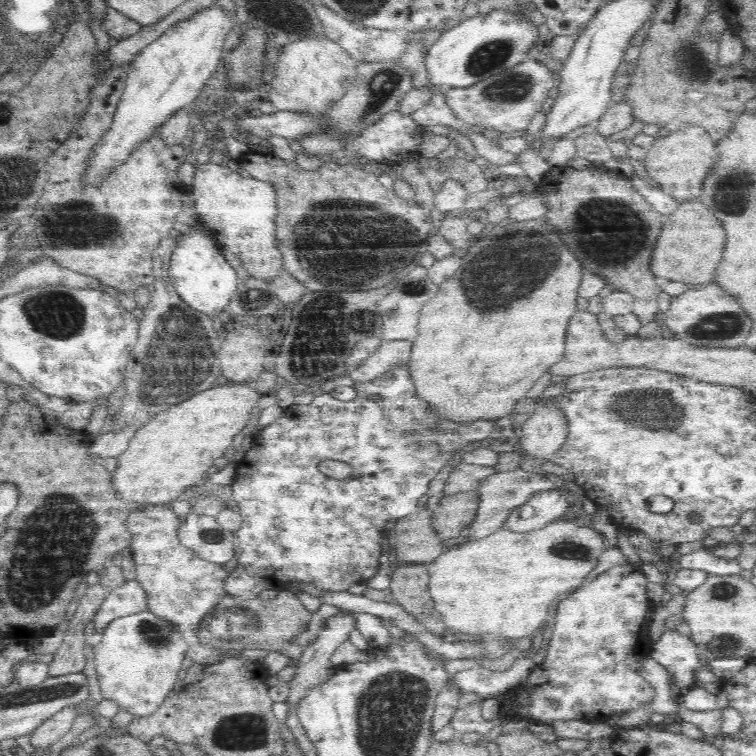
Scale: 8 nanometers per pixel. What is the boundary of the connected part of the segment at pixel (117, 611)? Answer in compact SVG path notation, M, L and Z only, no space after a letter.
M136 579L126 581L110 592L93 614L95 632L102 634L110 621L144 610L147 610L147 592Z

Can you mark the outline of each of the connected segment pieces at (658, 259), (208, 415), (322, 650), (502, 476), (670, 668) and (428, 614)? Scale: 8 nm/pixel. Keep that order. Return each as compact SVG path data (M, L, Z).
M698 199L684 202L678 212L662 226L662 234L652 254L651 272L656 278L680 281L694 287L694 284L714 283L712 272L720 264L722 252L726 246L726 232L722 230L720 220L716 220Z
M248 383L230 384L232 386L210 388L182 404L158 412L144 428L134 433L128 450L117 457L118 470L114 470L114 488L124 500L148 502L132 504L132 507L171 504L183 498L186 488L202 483L214 460L222 458L232 446L234 438L246 428L263 394Z
M350 615L330 616L324 620L322 632L318 634L318 638L309 646L303 648L301 657L296 661L296 670L293 679L289 682L289 693L286 702L297 706L298 702L314 688L324 684L324 680L332 678L332 672L336 672L336 666L332 664L330 658L336 648L338 648L346 639L349 638L349 633L355 628L355 619Z
M520 467L510 471L492 473L484 477L476 488L479 491L479 506L474 523L466 531L467 535L470 534L468 537L470 540L479 539L500 530L514 508L528 502L528 499L535 492L552 488L556 488L555 484L547 479L546 474L541 471L528 472Z
M676 629L674 631L664 632L657 641L652 642L649 656L666 668L673 696L678 701L682 694L697 685L698 680L695 677L696 670L700 670L700 668L706 665L702 658L700 658L698 646L693 642L690 635L685 630L680 631Z
M418 560L412 563L402 563L402 566L396 568L394 572L390 572L390 578L389 588L392 596L406 612L415 616L415 619L432 634L443 636L449 632L447 626L442 622L441 614L435 609L435 603L429 595L428 564L418 562Z

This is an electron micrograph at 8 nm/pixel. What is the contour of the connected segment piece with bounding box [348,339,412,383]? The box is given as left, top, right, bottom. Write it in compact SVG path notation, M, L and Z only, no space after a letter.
M408 339L382 341L376 352L368 356L360 366L350 370L348 375L355 383L371 382L392 368L407 366L410 346L412 344Z

